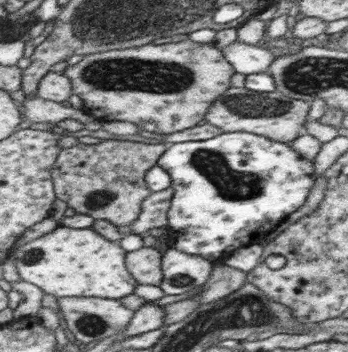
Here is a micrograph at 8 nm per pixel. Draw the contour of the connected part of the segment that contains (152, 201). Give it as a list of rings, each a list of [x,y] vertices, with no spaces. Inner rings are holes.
[[[171,188],[158,192],[151,192],[147,200],[142,204],[142,212],[129,225],[130,232],[140,234],[140,237],[147,234],[150,228],[160,228],[167,224],[167,210],[169,209],[170,197],[174,194]]]

